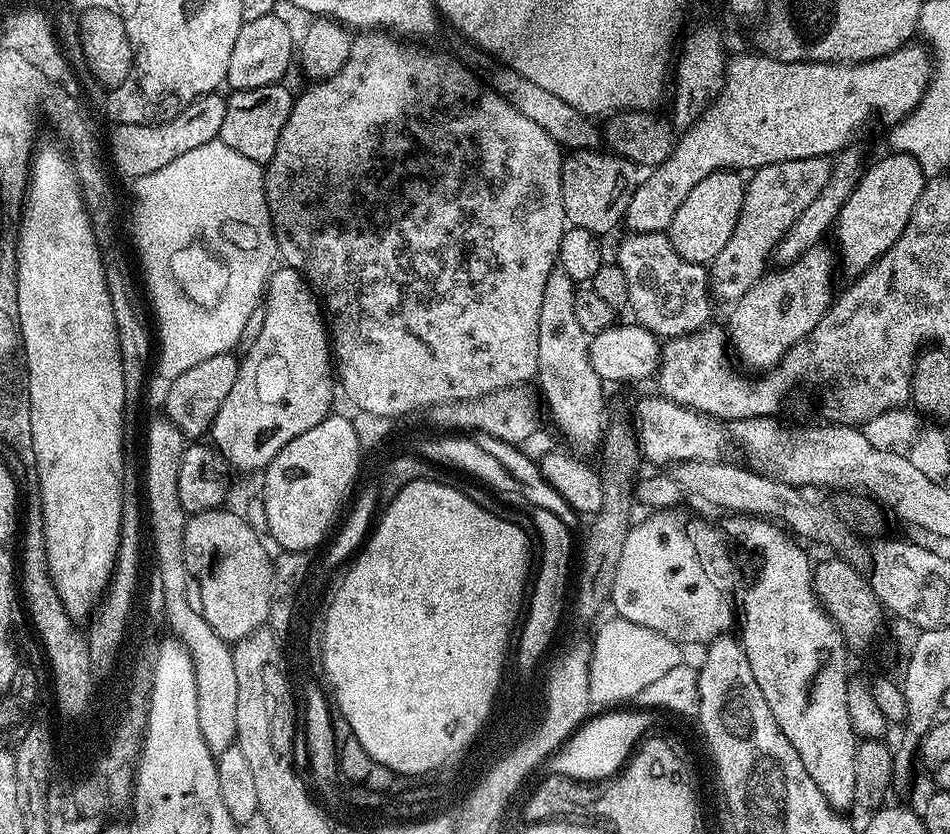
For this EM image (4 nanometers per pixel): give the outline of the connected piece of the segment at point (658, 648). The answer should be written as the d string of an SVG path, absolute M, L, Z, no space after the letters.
M611 619L597 630L592 640L590 704L596 710L612 710L627 705L627 700L635 699L642 690L646 690L646 686L651 686L657 678L665 676L666 670L680 662L674 642L658 634L658 630L650 630L630 620Z

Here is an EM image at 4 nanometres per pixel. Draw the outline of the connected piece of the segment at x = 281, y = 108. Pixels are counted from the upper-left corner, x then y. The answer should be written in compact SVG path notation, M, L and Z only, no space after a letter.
M277 82L229 91L224 101L222 128L218 139L230 146L230 150L238 150L238 154L250 158L255 164L267 165L278 144L282 126L292 109L293 93L288 93L284 86Z

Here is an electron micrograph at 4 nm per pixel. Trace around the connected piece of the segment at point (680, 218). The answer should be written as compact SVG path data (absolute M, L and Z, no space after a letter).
M725 170L702 178L702 182L698 182L698 186L694 186L694 190L690 190L682 204L674 210L666 235L676 253L686 262L707 265L730 238L740 217L741 198L744 196L745 181L742 176L740 180L740 176L739 171Z

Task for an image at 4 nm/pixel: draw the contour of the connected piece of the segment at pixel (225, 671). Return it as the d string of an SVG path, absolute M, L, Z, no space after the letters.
M159 418L160 420L154 421L149 430L146 438L144 437L144 463L146 462L146 474L144 476L144 486L146 488L146 502L148 504L148 516L146 512L146 520L150 522L150 530L152 532L152 542L154 544L154 554L156 556L156 564L154 564L154 571L162 576L163 593L165 595L165 618L167 620L167 627L172 630L173 634L177 636L179 643L182 645L189 661L190 669L192 673L192 682L194 685L194 691L196 693L196 706L197 706L197 720L198 726L202 732L202 738L209 751L213 754L219 754L226 751L228 748L233 747L236 742L236 723L238 722L238 677L234 675L234 658L232 657L232 650L229 641L223 640L218 634L214 634L214 630L210 626L210 622L206 622L204 613L200 611L197 601L194 599L194 581L192 579L191 572L188 571L188 564L185 562L184 552L184 532L187 524L188 514L183 508L183 504L180 500L179 494L179 474L181 470L181 462L184 457L184 449L186 447L186 438L177 430L173 424L169 423L167 419Z

